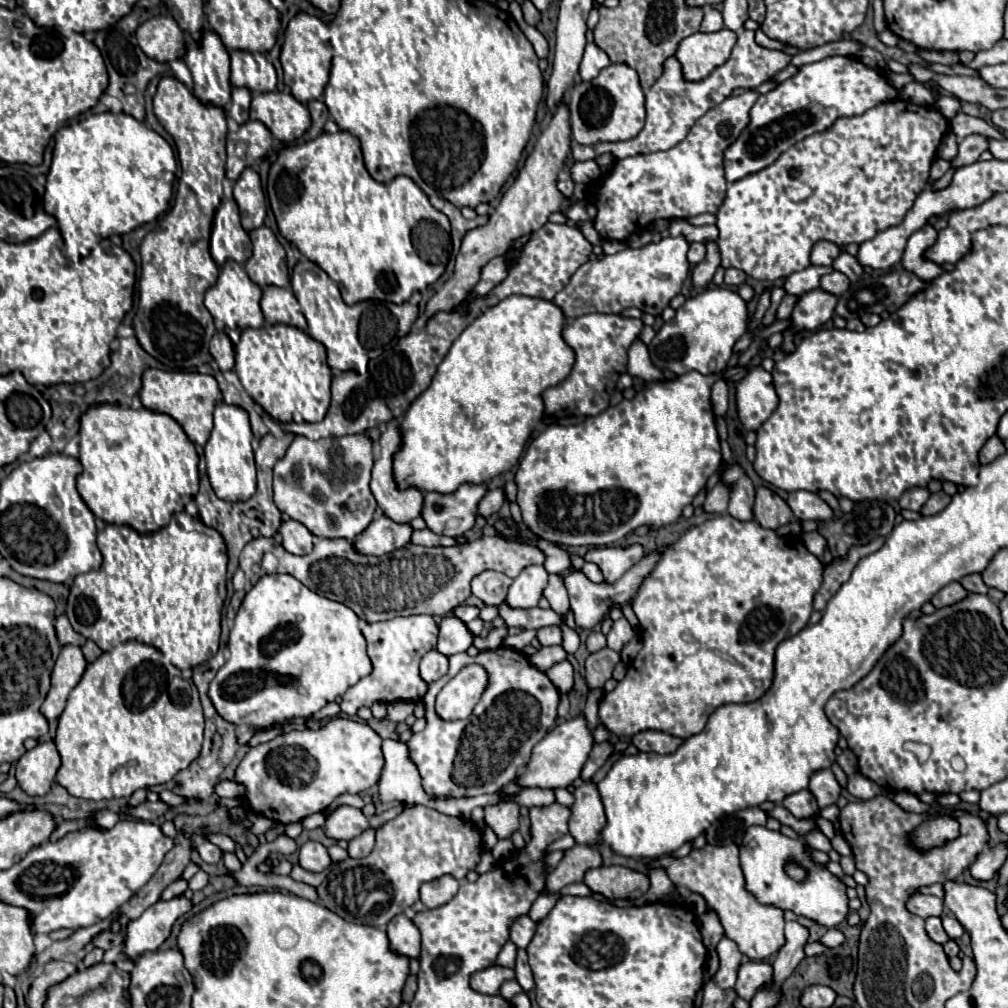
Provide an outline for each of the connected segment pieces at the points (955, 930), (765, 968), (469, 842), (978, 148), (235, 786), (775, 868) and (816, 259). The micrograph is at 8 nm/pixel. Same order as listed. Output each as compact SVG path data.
M942 916L942 922L944 922L944 930L946 930L946 934L950 936L950 938L960 938L962 934L964 934L964 928L962 928L962 924L954 918L954 916Z
M746 962L738 970L736 994L744 1000L750 1000L760 988L772 982L772 966L768 962Z
M416 806L410 812L400 812L396 818L388 820L376 834L376 846L368 858L362 860L364 868L384 874L392 886L390 918L404 912L418 900L418 890L424 882L436 880L444 874L464 880L468 872L476 870L482 854L482 834L478 828L462 818L440 814L426 806Z
M970 134L958 144L958 156L952 160L956 168L972 164L978 160L978 156L988 148L988 138L982 134Z
M220 780L214 786L214 794L218 794L220 798L238 798L244 796L244 786L236 780Z
M750 826L740 844L740 862L746 876L746 888L764 904L792 910L800 916L816 920L826 928L834 928L848 916L848 896L844 882L832 876L826 868L812 870L812 878L808 878L808 882L792 882L792 878L784 874L784 858L788 858L788 854L796 854L796 850L800 850L800 842L802 840L792 840L780 832L772 832L766 826Z
M818 242L814 248L812 248L812 254L810 254L810 262L814 266L832 266L832 262L840 256L840 246L836 246L834 242Z

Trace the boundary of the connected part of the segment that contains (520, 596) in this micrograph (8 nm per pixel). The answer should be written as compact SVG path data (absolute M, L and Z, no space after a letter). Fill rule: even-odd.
M528 566L512 580L504 602L510 608L538 606L546 582L548 582L548 572L544 570L544 566Z

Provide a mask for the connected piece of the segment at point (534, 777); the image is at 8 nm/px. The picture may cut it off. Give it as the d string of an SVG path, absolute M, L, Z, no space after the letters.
M584 716L564 720L562 724L554 726L554 728L532 748L530 762L526 764L524 772L522 772L520 776L516 776L516 784L518 784L520 788L548 788L548 790L564 788L564 786L572 784L572 782L580 776L582 766L584 766L584 762L586 762L592 746L594 746L592 732L588 730Z

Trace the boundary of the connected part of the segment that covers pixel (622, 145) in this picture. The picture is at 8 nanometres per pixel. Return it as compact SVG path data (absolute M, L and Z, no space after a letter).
M752 30L738 32L738 42L732 48L730 58L712 70L712 74L704 80L690 82L682 74L682 66L676 56L670 56L662 64L662 76L654 82L654 86L646 94L646 122L644 128L633 139L620 142L598 142L594 144L596 154L610 152L616 159L635 156L637 154L650 154L658 150L670 150L678 142L686 138L694 122L704 116L712 106L718 106L724 98L732 94L734 88L756 88L762 82L770 80L782 68L790 64L790 56L780 50L766 50L754 42Z

